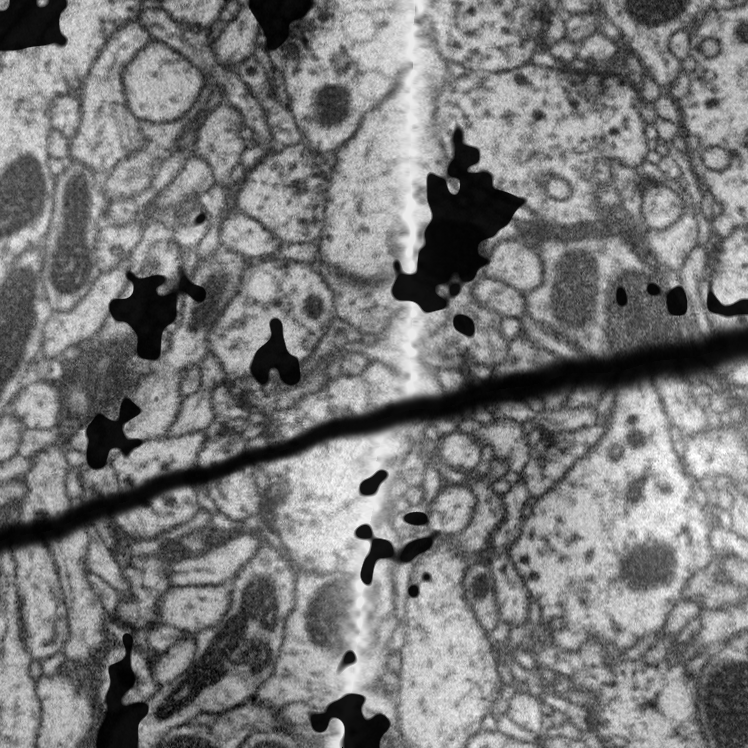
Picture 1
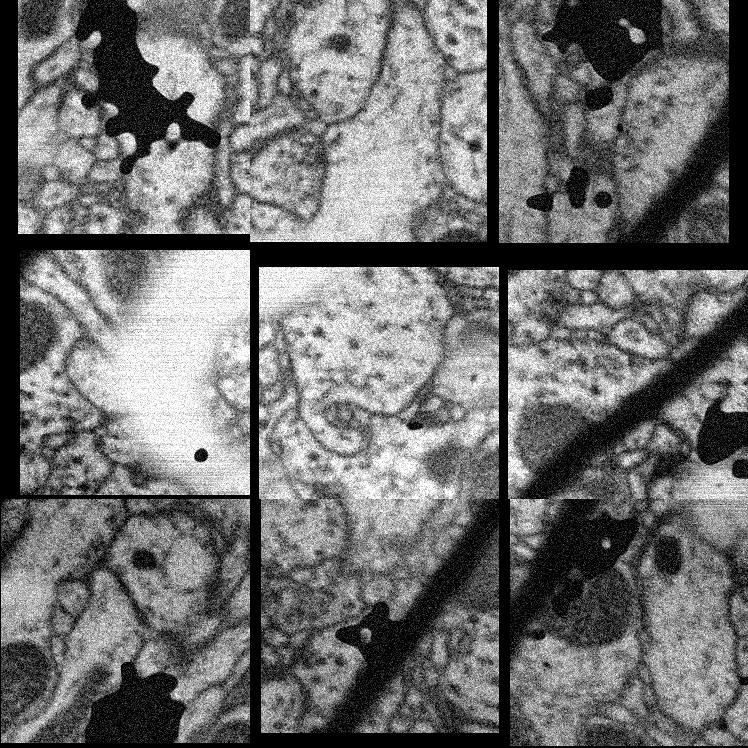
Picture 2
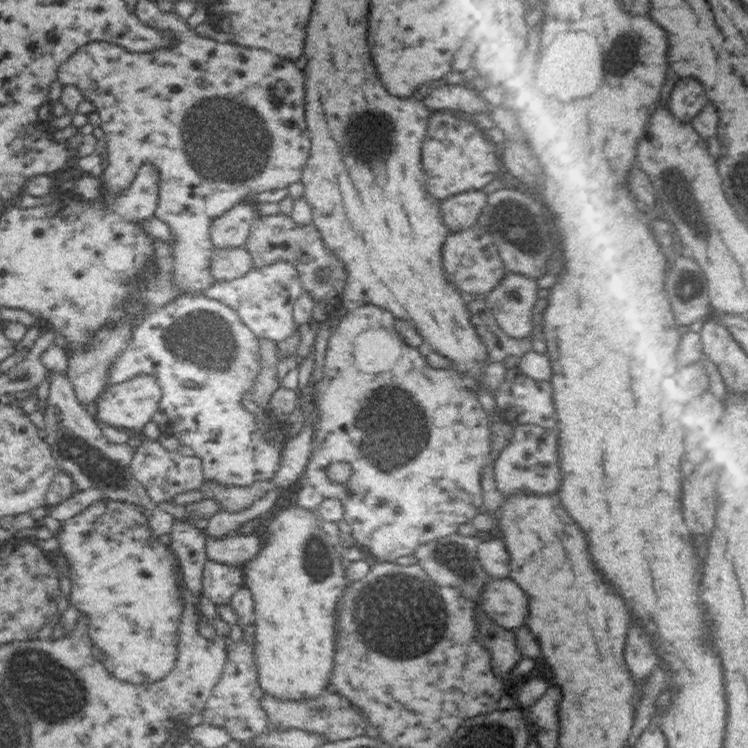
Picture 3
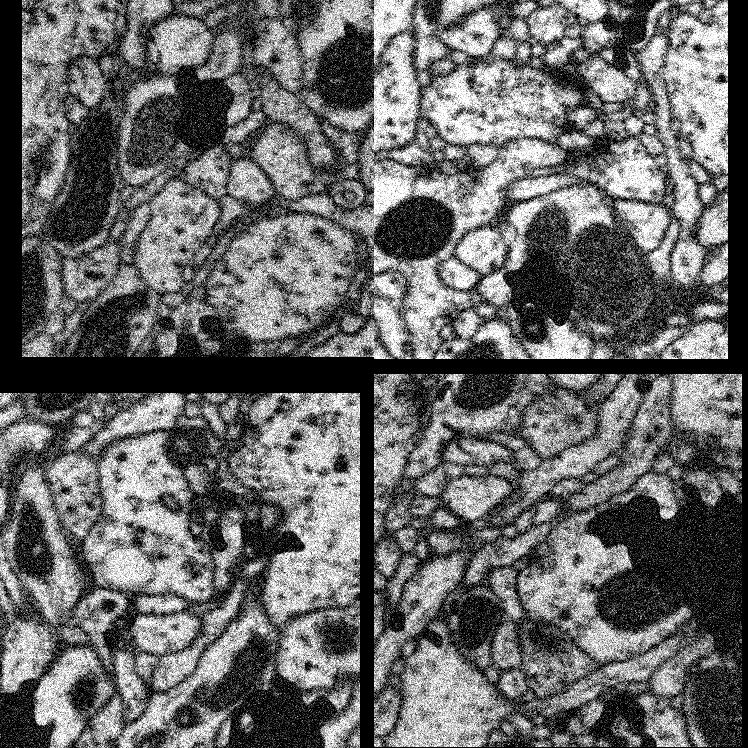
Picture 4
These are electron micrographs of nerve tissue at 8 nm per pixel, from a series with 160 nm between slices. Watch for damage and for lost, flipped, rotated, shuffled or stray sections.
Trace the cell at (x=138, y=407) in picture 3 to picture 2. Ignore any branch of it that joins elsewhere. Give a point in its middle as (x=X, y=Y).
(x=93, y=371)

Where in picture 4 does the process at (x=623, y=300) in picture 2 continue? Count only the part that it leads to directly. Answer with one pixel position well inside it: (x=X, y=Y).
(x=546, y=25)

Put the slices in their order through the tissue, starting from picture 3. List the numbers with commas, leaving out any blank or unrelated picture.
3, 2, 1, 4

